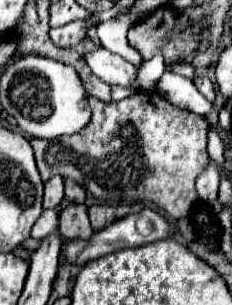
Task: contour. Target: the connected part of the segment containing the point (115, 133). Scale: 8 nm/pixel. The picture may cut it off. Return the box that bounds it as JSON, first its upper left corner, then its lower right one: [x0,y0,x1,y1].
[30,93,210,217]

